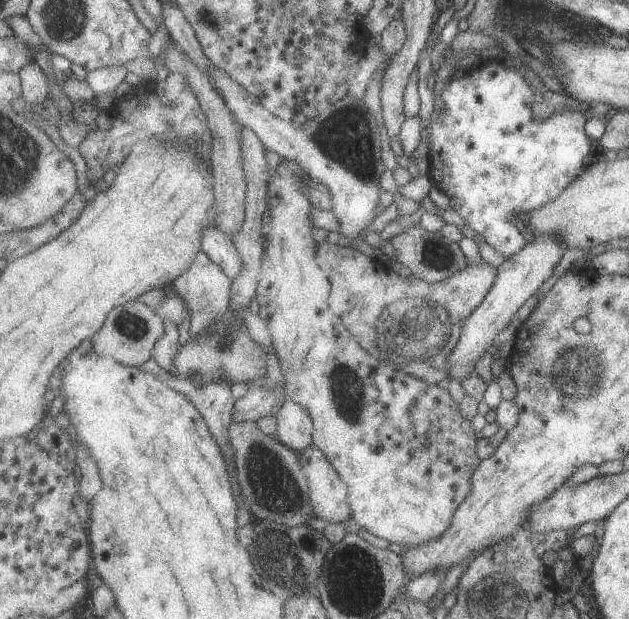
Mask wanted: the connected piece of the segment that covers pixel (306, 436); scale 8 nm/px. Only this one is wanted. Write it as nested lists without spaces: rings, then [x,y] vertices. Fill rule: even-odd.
[[[286,400],[278,412],[276,437],[299,454],[313,445],[314,422],[311,414],[293,400]]]

